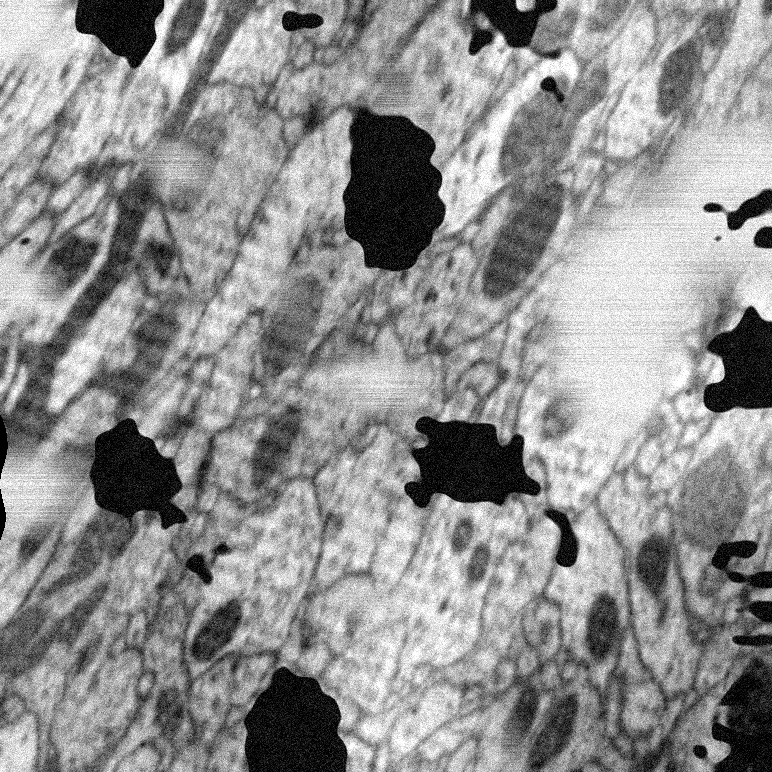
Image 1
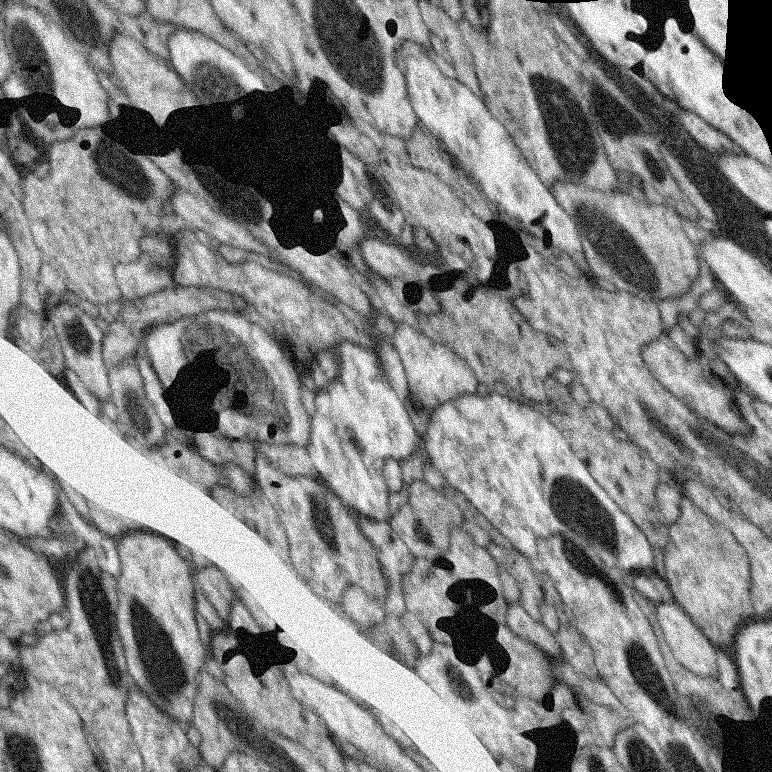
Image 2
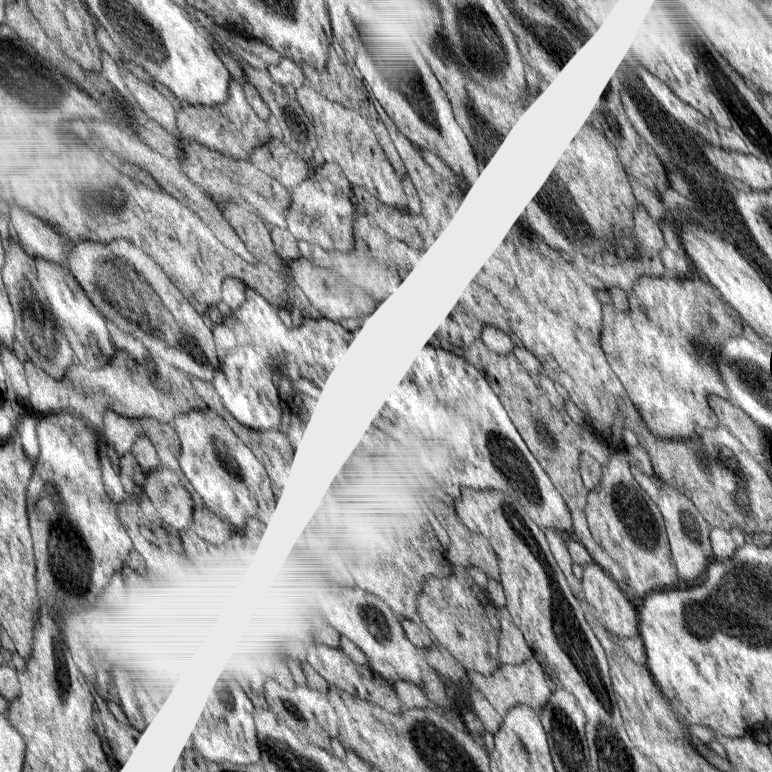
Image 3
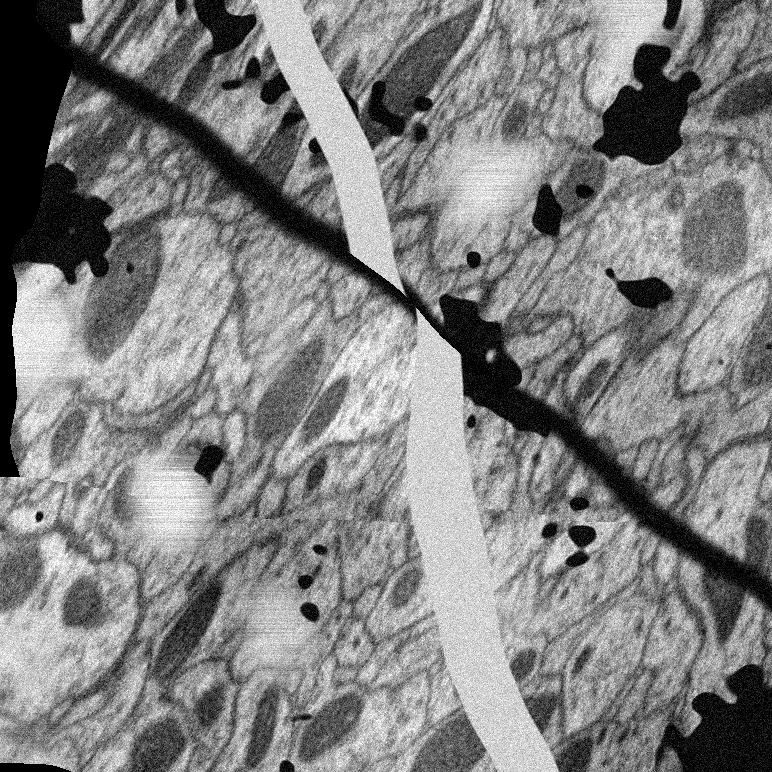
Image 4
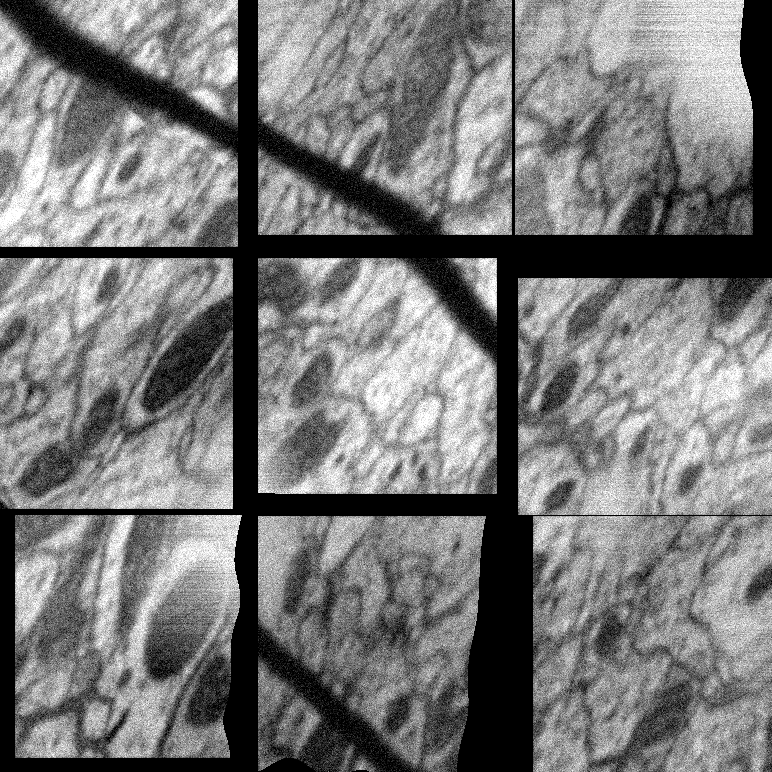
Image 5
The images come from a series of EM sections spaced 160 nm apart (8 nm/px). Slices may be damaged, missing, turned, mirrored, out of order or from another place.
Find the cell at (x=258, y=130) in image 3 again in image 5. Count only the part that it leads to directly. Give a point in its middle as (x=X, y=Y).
(x=665, y=625)

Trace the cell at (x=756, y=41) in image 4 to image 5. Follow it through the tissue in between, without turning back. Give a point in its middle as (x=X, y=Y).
(x=580, y=7)

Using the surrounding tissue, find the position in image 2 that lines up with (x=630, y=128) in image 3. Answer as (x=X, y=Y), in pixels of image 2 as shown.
(x=670, y=163)

